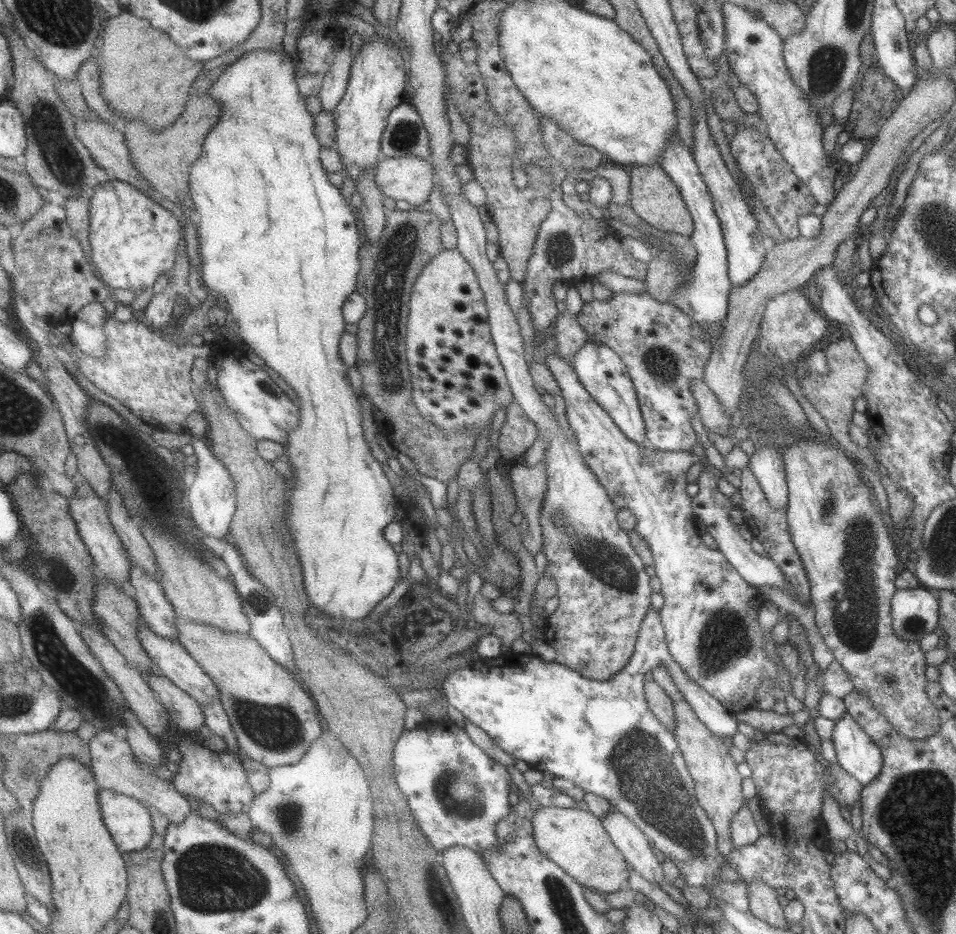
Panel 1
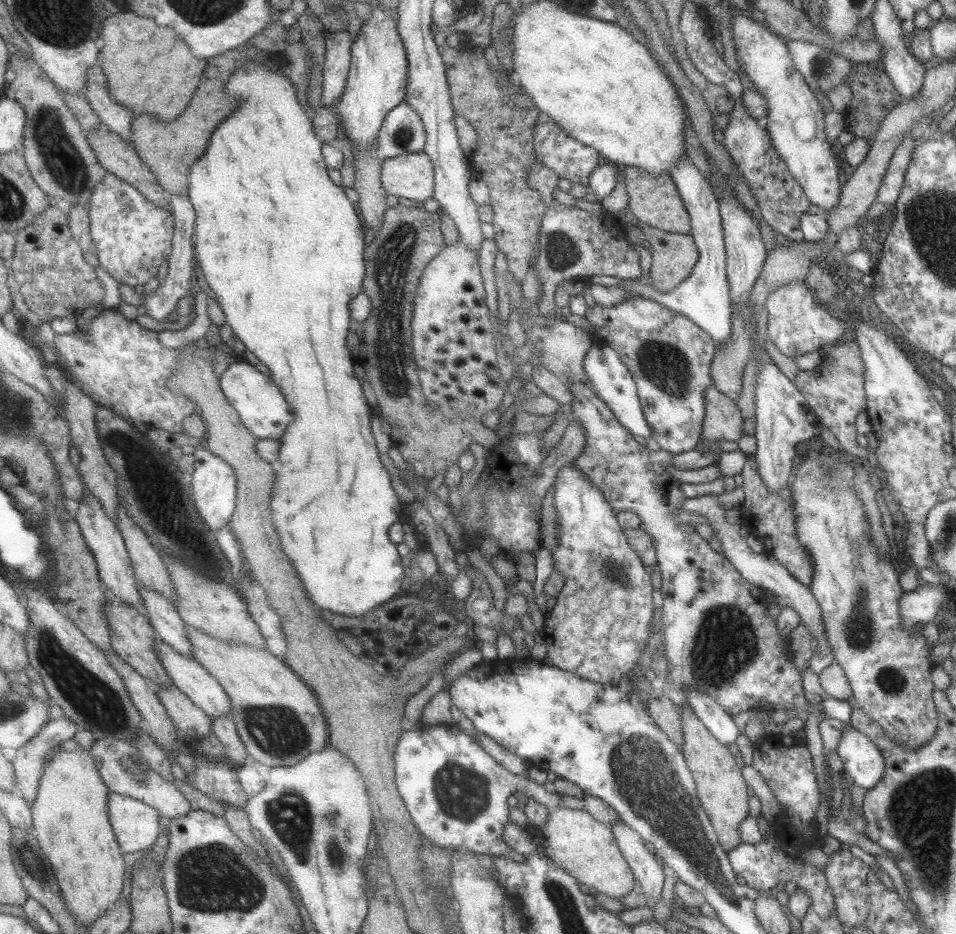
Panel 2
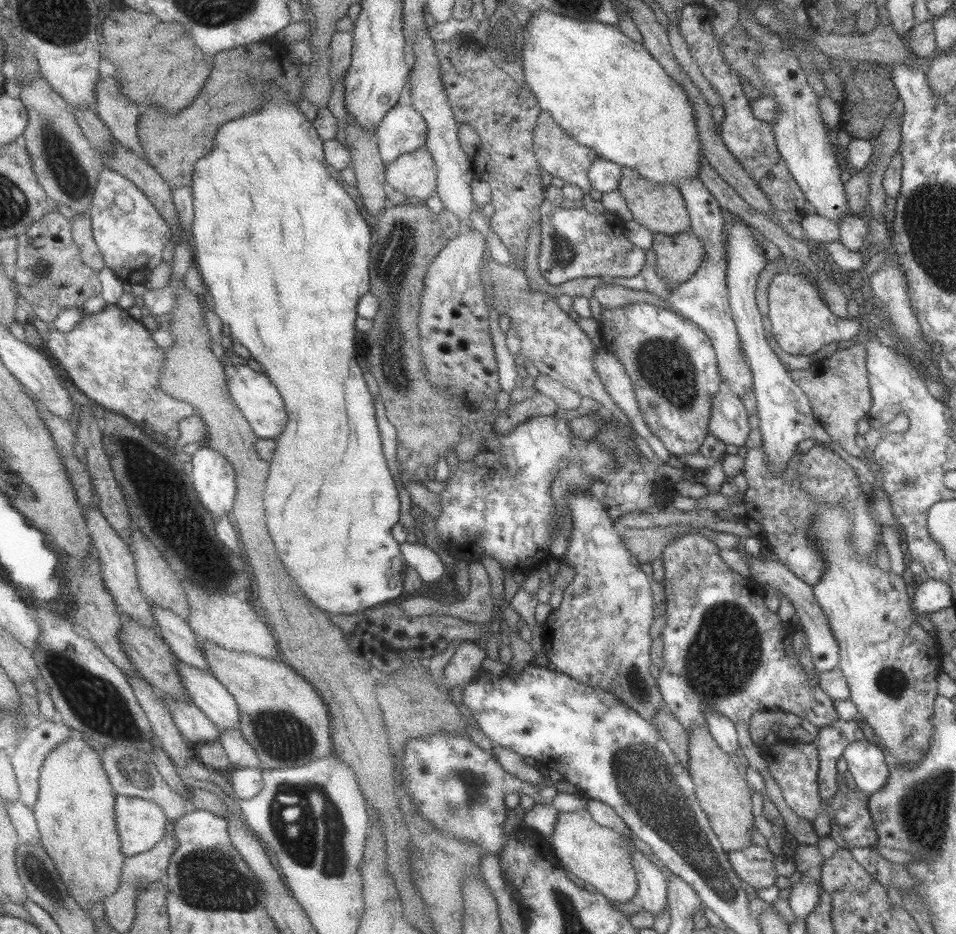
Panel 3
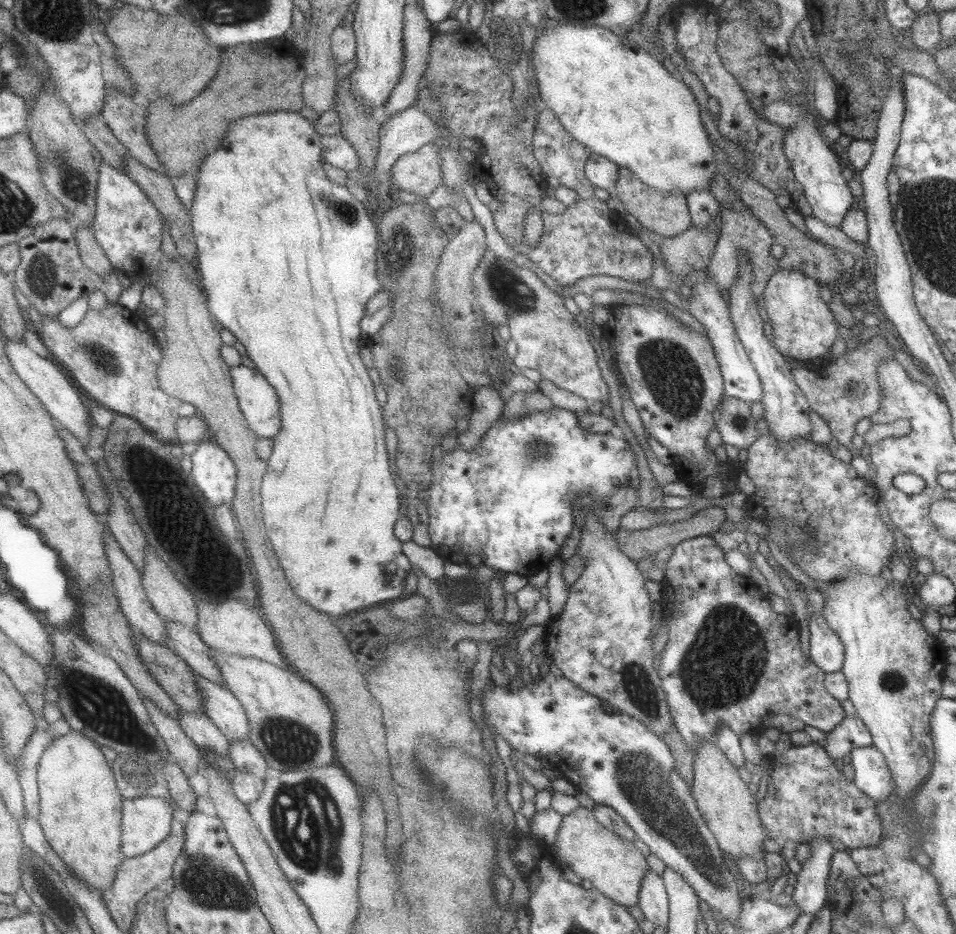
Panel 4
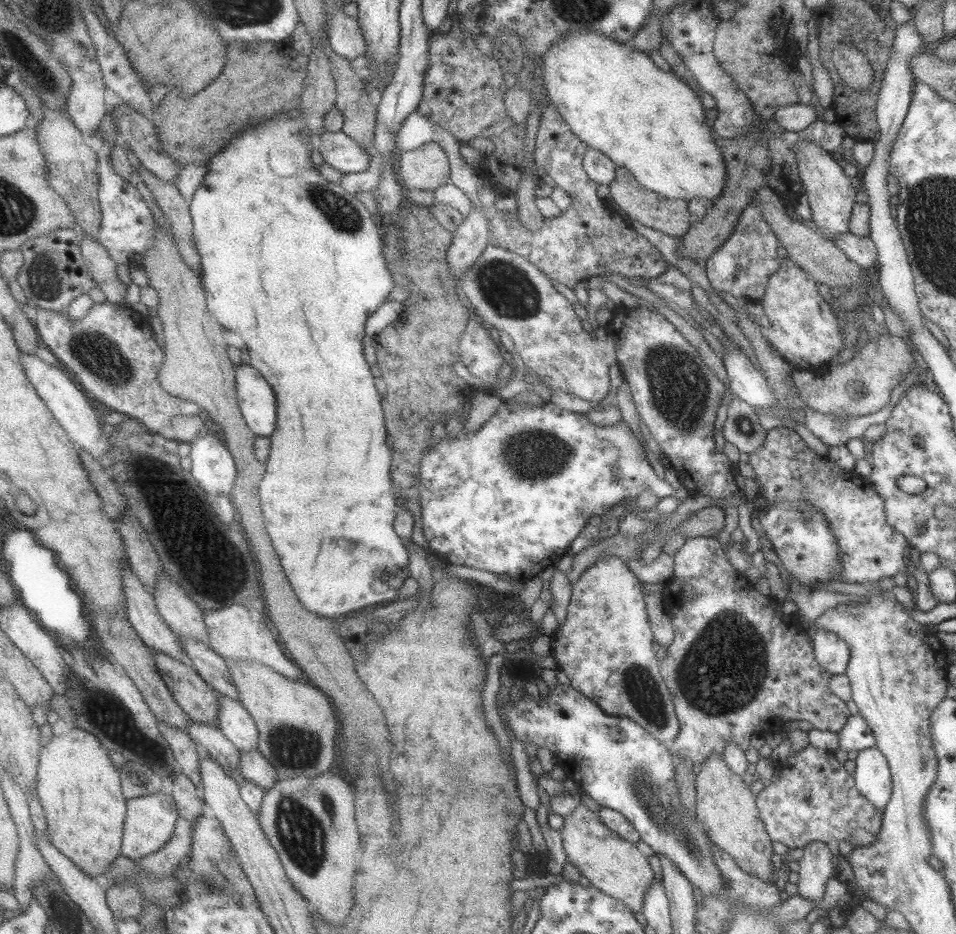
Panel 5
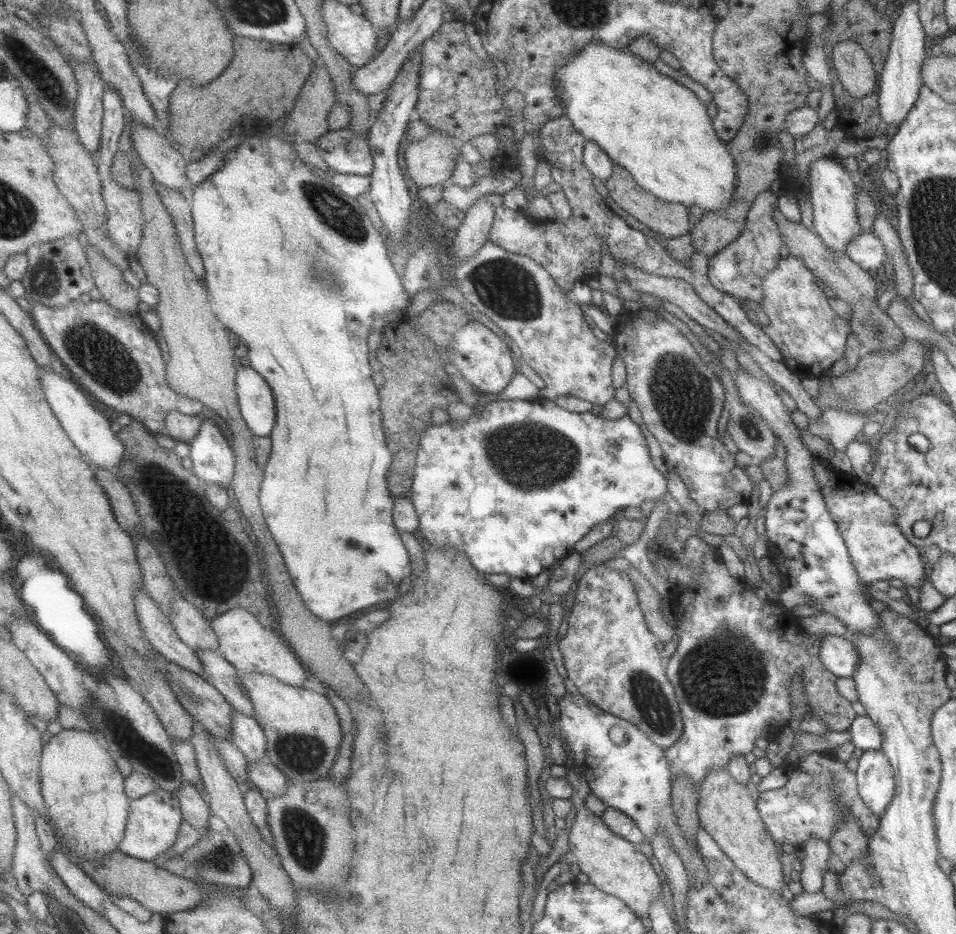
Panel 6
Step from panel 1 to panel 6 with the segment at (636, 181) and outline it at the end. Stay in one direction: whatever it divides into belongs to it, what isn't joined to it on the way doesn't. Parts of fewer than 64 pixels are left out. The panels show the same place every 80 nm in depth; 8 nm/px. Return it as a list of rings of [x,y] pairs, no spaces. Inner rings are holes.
[[[613,165],[611,177],[603,182],[609,197],[619,205],[623,211],[628,212],[639,223],[645,225],[651,231],[663,235],[669,239],[685,235],[690,231],[691,225],[688,222],[688,209],[680,203],[669,203],[659,200],[649,192],[640,188],[629,175],[625,168]]]

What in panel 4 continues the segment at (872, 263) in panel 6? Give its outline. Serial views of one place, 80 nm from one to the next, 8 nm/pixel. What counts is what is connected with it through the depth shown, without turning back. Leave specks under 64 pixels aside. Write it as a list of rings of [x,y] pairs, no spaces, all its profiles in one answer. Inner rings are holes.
[[[813,215],[804,217],[804,224],[805,228],[807,228],[807,232],[821,243],[836,246],[852,254],[860,265],[860,270],[863,270],[865,260],[863,245],[865,244],[855,243],[847,239],[847,236],[838,227],[827,226],[813,217]]]

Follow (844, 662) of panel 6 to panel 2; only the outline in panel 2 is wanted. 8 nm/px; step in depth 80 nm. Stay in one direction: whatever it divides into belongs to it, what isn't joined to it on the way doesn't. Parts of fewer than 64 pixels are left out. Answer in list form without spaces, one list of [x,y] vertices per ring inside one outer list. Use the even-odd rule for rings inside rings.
[[[704,494],[703,496],[696,496],[692,499],[685,499],[682,504],[682,510],[687,512],[695,512],[706,518],[708,524],[712,528],[715,538],[721,543],[723,554],[727,562],[744,578],[749,584],[759,588],[768,589],[772,594],[776,595],[780,600],[783,600],[784,606],[792,608],[799,616],[800,622],[809,632],[811,640],[814,640],[816,645],[812,650],[811,659],[809,659],[809,669],[819,675],[825,668],[829,667],[833,662],[836,662],[831,655],[831,649],[825,641],[825,634],[821,624],[821,613],[819,605],[815,597],[811,594],[808,586],[797,582],[786,568],[783,568],[777,560],[766,552],[755,553],[749,549],[746,540],[740,535],[739,526],[727,522],[725,519],[725,509],[721,507],[721,503],[717,499],[716,494]]]

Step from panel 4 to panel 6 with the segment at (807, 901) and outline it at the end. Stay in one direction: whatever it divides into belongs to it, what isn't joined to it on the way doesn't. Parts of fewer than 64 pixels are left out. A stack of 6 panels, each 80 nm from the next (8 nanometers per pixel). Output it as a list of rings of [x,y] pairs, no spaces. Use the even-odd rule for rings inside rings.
[[[810,836],[803,844],[803,858],[800,860],[799,882],[805,892],[819,892],[823,870],[830,869],[829,854],[830,848],[824,840]]]

